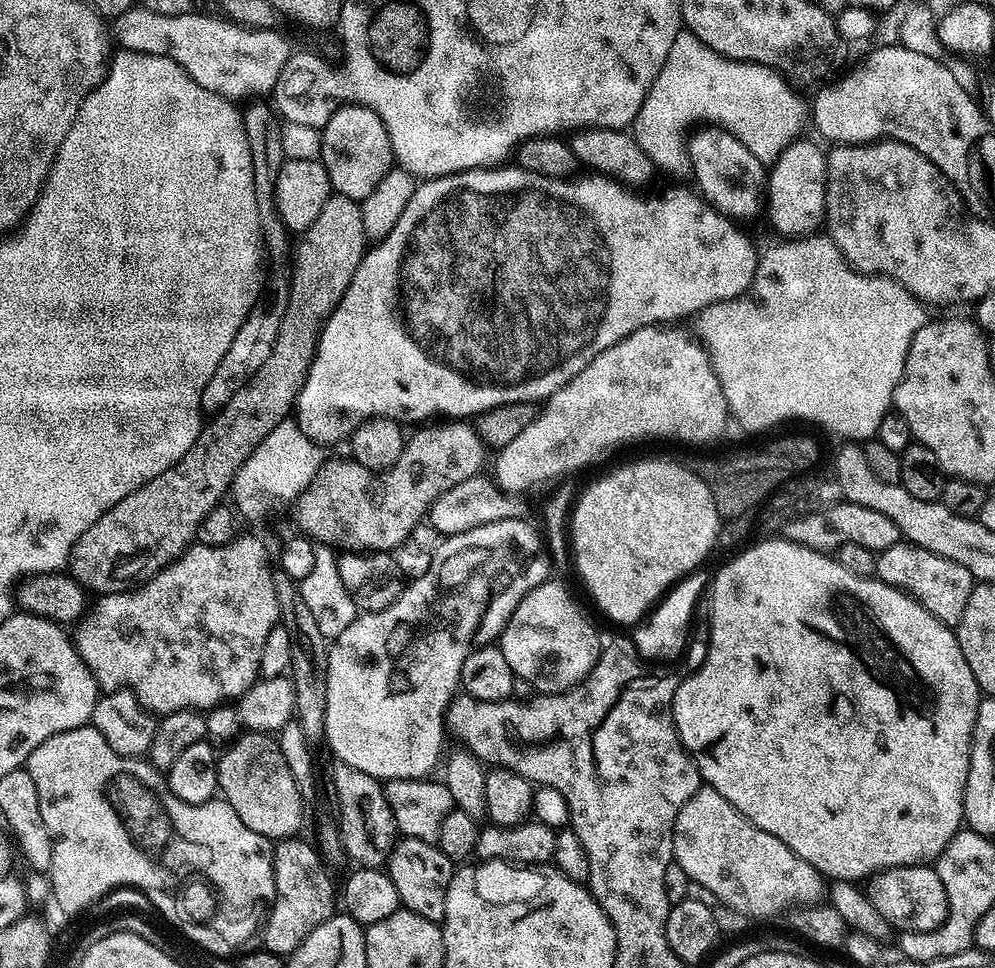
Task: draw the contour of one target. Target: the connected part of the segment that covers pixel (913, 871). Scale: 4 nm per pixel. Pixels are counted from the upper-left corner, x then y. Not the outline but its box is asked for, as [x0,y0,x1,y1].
[866,864,948,932]

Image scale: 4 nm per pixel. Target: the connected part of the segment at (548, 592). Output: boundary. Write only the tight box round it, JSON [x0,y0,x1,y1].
[498,582,602,694]

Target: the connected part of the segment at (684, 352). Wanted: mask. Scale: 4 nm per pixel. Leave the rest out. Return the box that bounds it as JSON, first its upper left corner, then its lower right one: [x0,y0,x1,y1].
[494,326,730,494]

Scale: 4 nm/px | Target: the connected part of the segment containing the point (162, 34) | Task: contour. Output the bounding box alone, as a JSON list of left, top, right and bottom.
[110,6,290,102]

